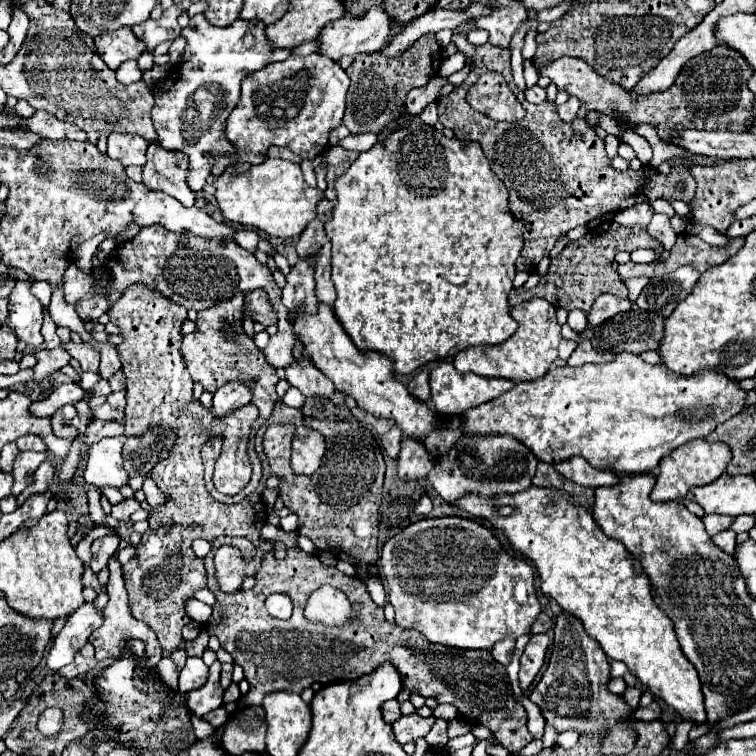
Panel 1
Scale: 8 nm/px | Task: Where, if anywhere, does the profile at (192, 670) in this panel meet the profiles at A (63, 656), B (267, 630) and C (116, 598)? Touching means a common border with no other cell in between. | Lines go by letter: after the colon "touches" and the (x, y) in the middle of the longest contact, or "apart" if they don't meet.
A: apart
B: apart
C: apart

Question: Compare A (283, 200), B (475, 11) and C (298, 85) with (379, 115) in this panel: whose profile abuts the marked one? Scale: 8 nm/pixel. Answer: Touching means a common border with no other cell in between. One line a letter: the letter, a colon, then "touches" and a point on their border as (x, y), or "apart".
A: apart
B: touches (407, 47)
C: touches (346, 94)

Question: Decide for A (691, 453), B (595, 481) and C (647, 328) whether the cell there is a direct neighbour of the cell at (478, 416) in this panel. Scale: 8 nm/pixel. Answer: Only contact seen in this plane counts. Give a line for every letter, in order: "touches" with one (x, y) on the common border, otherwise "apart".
A: touches (677, 447)
B: touches (588, 463)
C: touches (627, 352)

